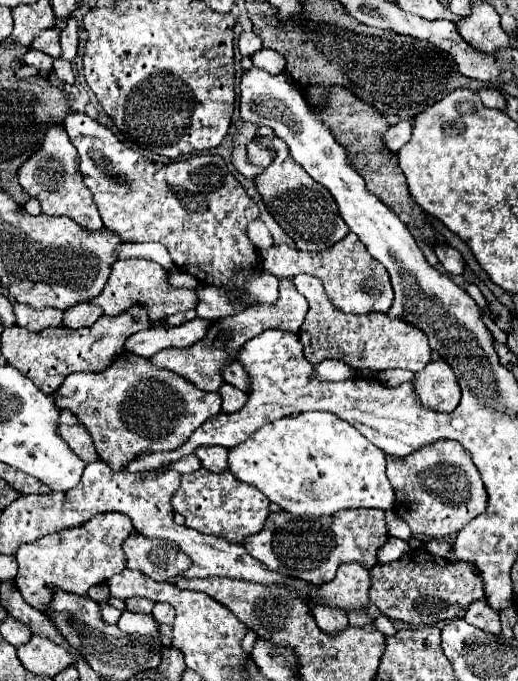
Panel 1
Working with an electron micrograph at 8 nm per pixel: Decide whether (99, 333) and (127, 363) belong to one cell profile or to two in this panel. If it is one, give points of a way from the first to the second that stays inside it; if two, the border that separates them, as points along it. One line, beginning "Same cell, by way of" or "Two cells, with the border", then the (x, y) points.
Two cells, with the border (54, 394), (61, 388), (63, 381), (71, 373), (104, 371), (126, 350)

